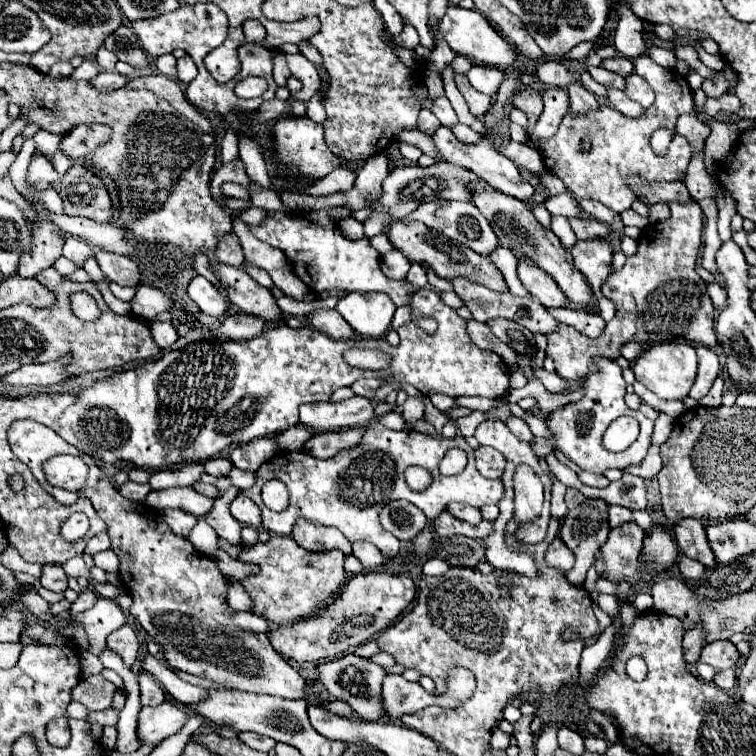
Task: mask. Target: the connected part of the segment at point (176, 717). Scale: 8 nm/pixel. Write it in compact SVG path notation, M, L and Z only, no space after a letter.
M166 700L156 708L142 708L138 714L138 740L156 746L164 738L176 734L188 720L188 714L176 702Z

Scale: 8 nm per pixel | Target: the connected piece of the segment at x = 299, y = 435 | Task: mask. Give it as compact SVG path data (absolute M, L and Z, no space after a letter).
M296 424L294 428L288 428L286 432L280 432L278 436L274 436L274 442L280 446L280 450L298 450L298 448L302 448L304 446L304 442L310 438L310 436L314 436L314 432L312 430L308 430L308 428L304 428L302 424Z

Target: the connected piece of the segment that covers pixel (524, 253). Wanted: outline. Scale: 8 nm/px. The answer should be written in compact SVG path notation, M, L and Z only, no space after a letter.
M480 182L472 184L470 188L470 194L472 194L472 204L484 214L484 218L490 222L490 226L494 228L500 244L508 246L514 250L516 256L520 258L530 258L534 264L538 264L544 272L548 272L556 284L560 286L560 290L566 294L566 298L582 308L586 306L592 306L596 296L592 294L588 282L584 280L582 272L576 270L574 262L572 262L572 254L570 250L566 250L562 246L562 242L558 240L558 236L548 230L548 228L542 228L542 224L534 218L532 210L522 204L522 200L514 200L514 196L506 196L498 190L494 190L492 186L482 186Z

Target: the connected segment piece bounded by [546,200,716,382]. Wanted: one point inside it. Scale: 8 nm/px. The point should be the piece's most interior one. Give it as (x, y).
(658, 296)

